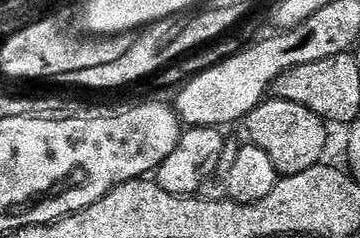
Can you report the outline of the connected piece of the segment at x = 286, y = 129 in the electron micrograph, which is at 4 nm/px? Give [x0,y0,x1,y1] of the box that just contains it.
[245,98,328,177]

